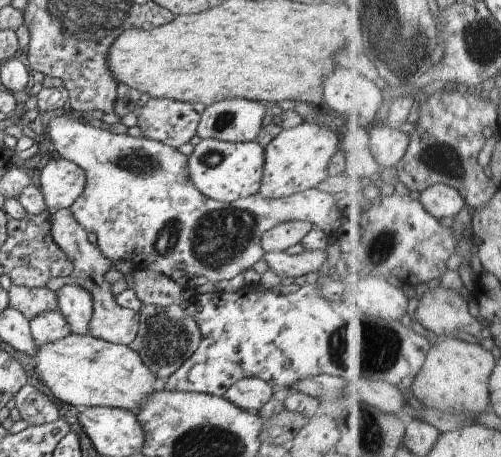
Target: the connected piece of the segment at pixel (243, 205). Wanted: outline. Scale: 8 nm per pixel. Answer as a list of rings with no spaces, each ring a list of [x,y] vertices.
[[[67,114],[67,117],[59,116],[53,118],[49,125],[47,125],[45,131],[46,141],[50,144],[52,151],[51,154],[68,159],[73,163],[76,163],[83,169],[86,175],[86,184],[83,193],[73,202],[70,207],[75,219],[88,231],[96,233],[97,244],[105,257],[110,260],[114,259],[127,259],[127,261],[133,261],[138,269],[151,269],[158,274],[167,276],[170,280],[173,280],[177,285],[180,285],[184,290],[188,288],[196,288],[199,285],[205,285],[205,283],[216,284],[222,279],[231,279],[239,273],[243,273],[250,269],[264,257],[264,249],[262,248],[260,239],[261,236],[272,227],[277,224],[286,221],[308,221],[313,226],[319,226],[327,235],[335,237],[338,227],[340,226],[340,219],[343,214],[345,197],[334,196],[333,194],[324,192],[319,188],[309,188],[305,191],[291,194],[282,198],[264,198],[261,194],[253,194],[246,198],[239,198],[233,201],[233,203],[220,202],[219,200],[207,197],[203,195],[195,184],[191,181],[188,170],[188,157],[179,152],[177,148],[170,145],[161,143],[157,140],[146,138],[145,136],[135,137],[129,134],[115,134],[111,133],[107,128],[94,128],[85,120],[73,119],[72,115]]]

